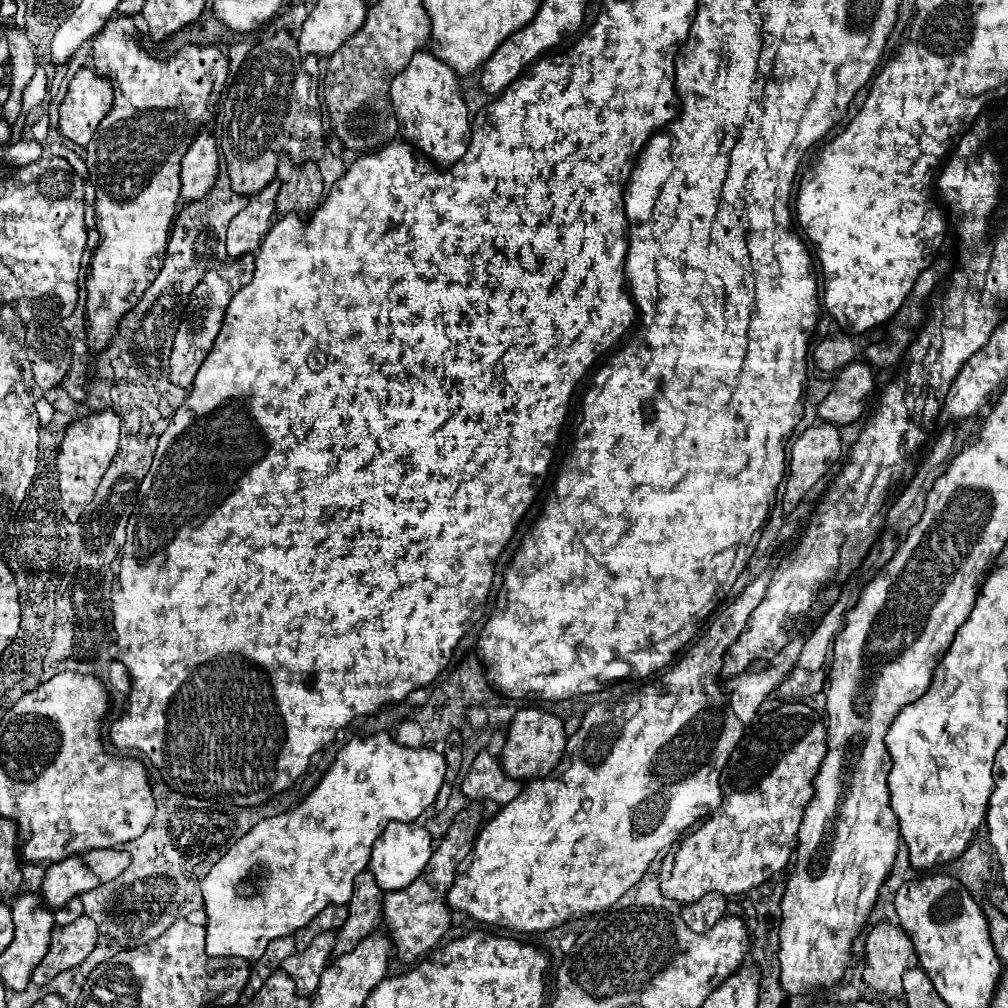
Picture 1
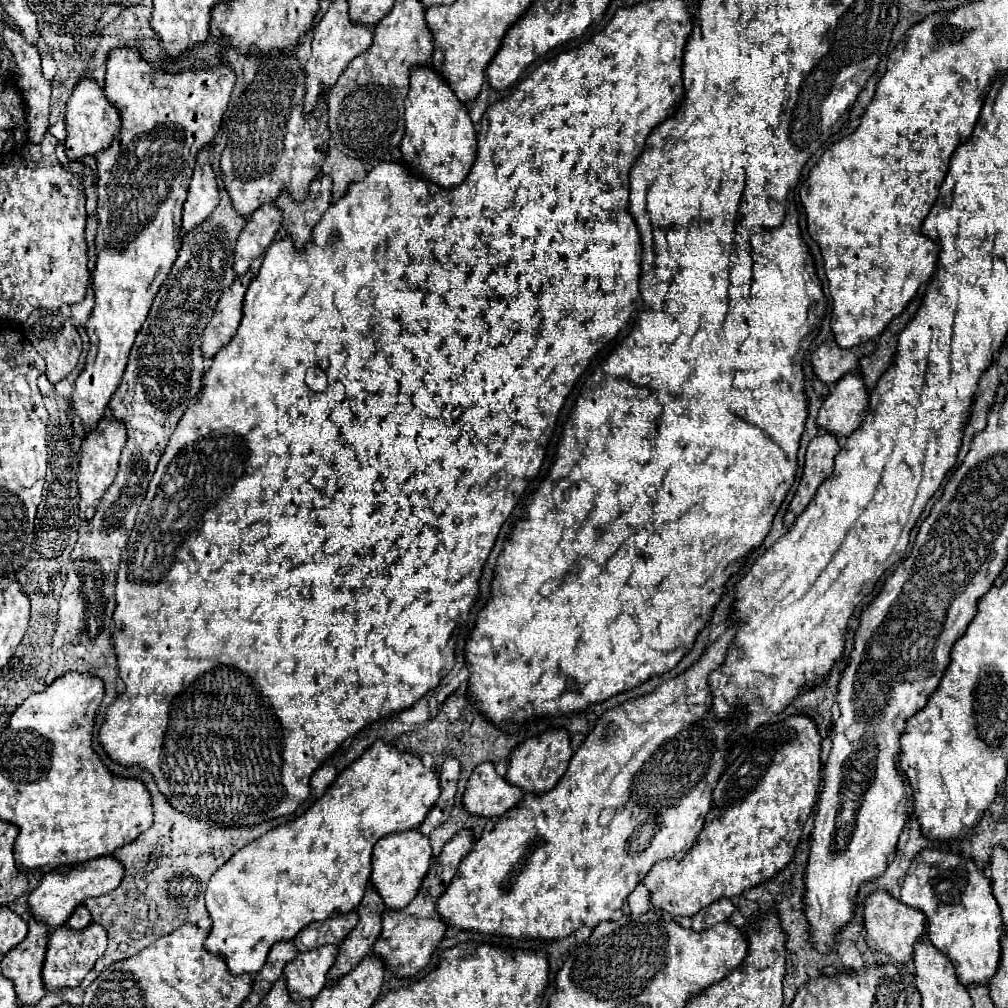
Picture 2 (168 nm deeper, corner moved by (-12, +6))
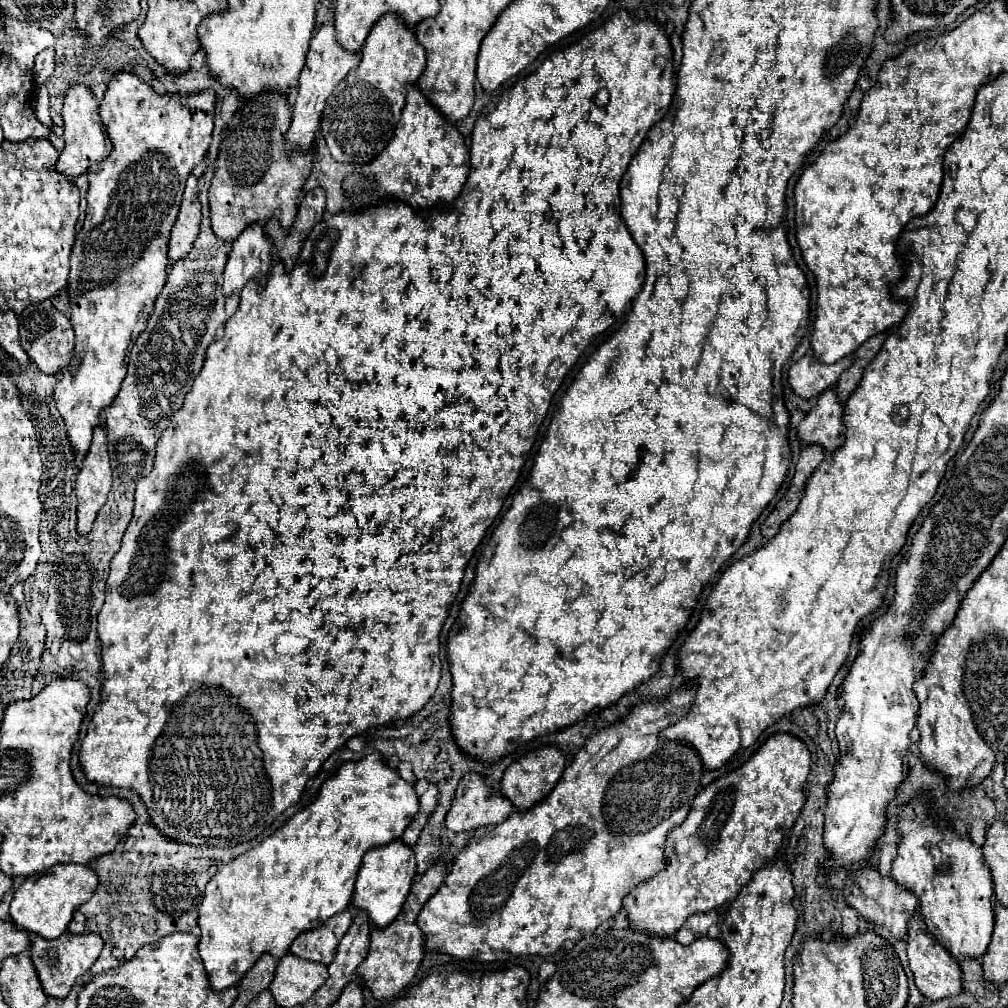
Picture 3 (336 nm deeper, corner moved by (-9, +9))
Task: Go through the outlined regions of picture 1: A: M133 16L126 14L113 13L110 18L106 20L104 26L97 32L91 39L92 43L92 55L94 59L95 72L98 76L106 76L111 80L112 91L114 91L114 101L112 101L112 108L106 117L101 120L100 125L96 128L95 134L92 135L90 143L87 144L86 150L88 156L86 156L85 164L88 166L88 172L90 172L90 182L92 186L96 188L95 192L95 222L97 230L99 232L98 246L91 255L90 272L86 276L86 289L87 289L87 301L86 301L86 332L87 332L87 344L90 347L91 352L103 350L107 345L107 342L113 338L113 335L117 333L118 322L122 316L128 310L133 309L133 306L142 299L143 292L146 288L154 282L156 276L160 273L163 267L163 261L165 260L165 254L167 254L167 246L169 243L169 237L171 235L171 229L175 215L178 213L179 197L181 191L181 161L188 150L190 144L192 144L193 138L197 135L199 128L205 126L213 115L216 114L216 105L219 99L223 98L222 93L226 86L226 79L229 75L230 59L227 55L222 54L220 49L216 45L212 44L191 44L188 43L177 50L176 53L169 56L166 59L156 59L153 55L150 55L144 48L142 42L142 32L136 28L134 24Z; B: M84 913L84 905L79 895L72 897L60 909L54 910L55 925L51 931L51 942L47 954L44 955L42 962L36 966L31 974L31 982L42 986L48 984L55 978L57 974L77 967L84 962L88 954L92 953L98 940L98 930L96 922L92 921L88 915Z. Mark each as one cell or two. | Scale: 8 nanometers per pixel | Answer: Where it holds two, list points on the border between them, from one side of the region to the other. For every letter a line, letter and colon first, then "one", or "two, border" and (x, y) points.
A: one
B: two, border (82, 912), (65, 925), (55, 924)

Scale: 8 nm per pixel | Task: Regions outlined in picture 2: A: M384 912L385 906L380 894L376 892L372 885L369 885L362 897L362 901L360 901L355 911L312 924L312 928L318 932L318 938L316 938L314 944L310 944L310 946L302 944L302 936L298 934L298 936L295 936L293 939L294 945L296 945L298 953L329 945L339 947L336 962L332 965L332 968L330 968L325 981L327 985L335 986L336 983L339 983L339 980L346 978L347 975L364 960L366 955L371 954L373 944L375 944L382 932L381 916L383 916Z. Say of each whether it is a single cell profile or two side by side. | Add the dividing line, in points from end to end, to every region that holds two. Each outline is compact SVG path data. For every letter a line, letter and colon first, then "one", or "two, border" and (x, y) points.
A: two, border (355, 910), (358, 916), (357, 923), (343, 938), (339, 946)

